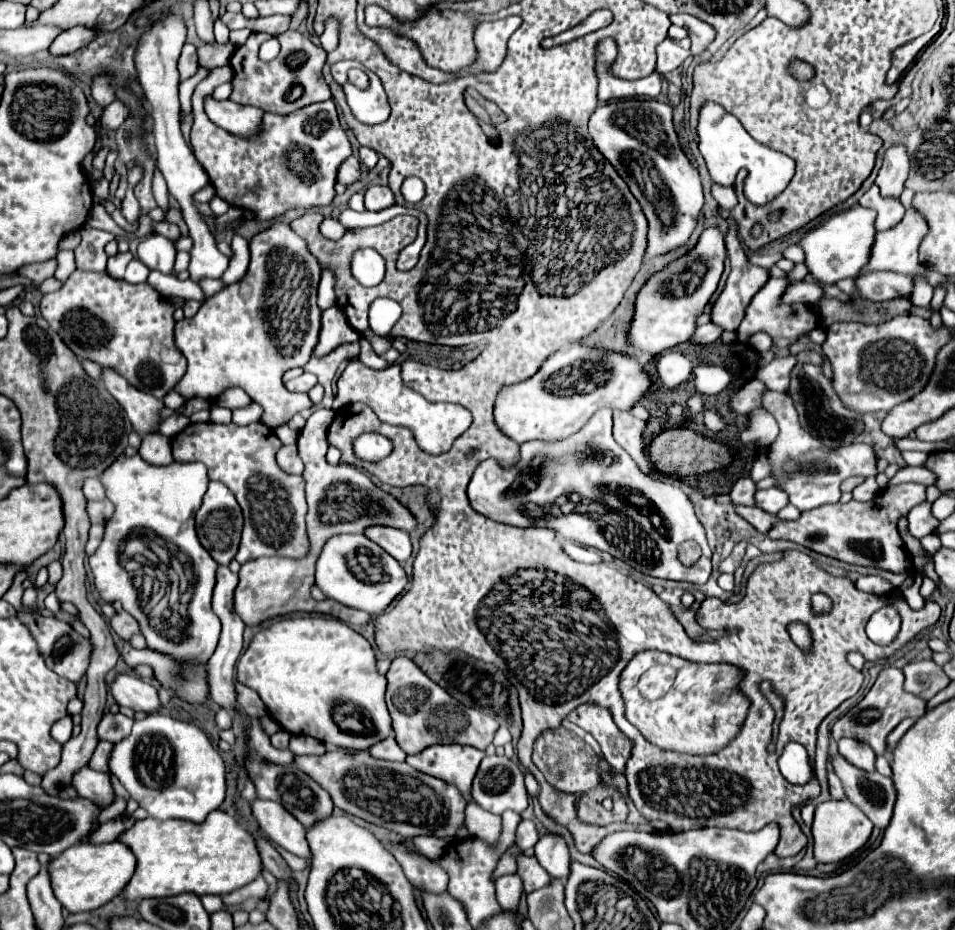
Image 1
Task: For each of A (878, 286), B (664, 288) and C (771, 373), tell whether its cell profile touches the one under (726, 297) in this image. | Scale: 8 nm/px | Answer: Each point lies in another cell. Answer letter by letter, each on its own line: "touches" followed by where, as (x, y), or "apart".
A: apart
B: touches (725, 245)
C: apart

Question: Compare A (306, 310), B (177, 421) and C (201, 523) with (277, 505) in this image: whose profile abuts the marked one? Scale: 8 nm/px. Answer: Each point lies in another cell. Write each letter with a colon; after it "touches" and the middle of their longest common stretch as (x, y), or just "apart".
A: touches (266, 424)
B: touches (180, 431)
C: touches (240, 509)

